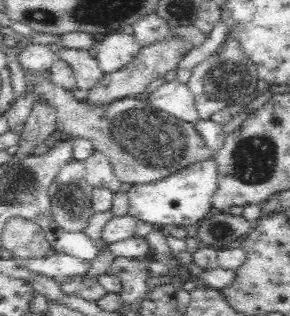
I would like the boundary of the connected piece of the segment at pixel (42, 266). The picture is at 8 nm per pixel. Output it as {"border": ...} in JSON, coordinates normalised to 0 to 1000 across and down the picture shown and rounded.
{"border":[[[179,797],[152,816],[55,820],[55,826],[107,861],[169,873],[172,883],[193,873],[290,870],[310,848],[310,826],[200,797]]]}

